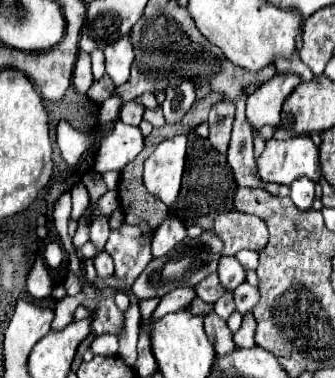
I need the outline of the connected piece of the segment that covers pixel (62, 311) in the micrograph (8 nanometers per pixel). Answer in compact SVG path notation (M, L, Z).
M75 296L75 298L65 298L61 302L55 304L55 318L53 318L53 324L51 324L51 330L63 330L67 324L73 322L73 310L75 306L79 306L83 302L83 296Z

